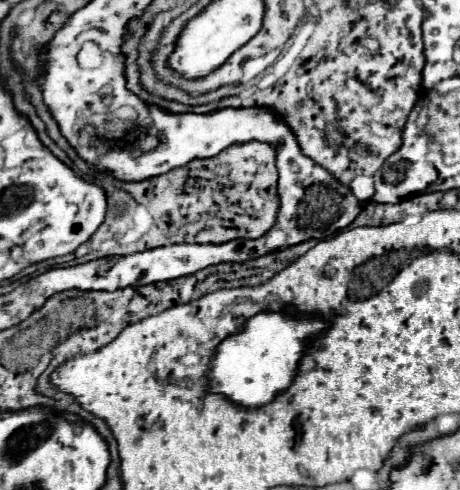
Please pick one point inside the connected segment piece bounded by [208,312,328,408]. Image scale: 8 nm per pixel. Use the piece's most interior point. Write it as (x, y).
(250, 368)

